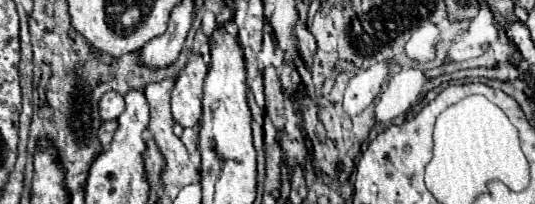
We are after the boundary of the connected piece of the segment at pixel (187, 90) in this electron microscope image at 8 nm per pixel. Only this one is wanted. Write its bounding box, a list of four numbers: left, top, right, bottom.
[172,55,206,127]

